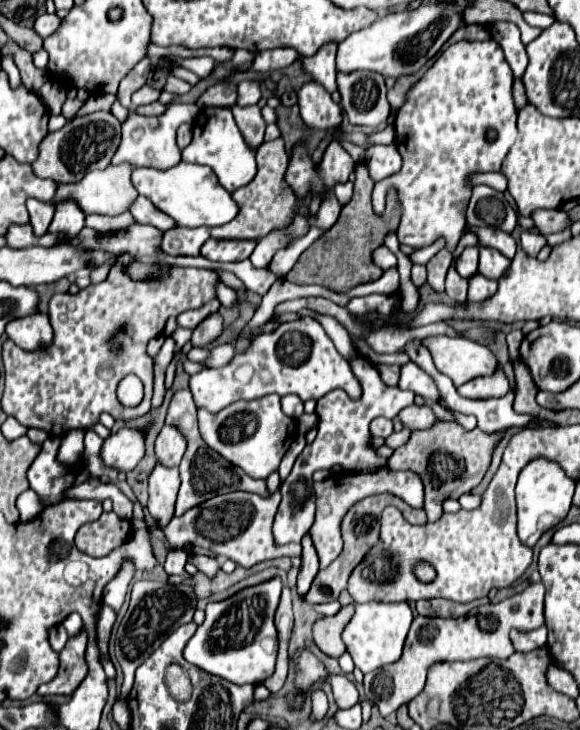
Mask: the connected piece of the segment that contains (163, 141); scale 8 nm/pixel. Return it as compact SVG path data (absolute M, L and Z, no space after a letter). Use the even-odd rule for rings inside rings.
M171 104L165 114L161 116L141 116L135 110L129 112L127 120L121 124L123 126L123 138L121 144L111 160L111 164L121 164L121 162L131 162L135 168L137 166L149 166L157 170L167 170L173 164L181 162L181 150L175 144L175 132L183 122L195 120L199 114L197 104Z

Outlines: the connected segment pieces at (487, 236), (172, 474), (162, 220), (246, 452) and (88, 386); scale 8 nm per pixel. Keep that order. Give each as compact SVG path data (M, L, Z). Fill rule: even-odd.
M471 228L471 232L475 232L479 236L479 246L489 246L499 250L503 256L513 258L515 256L515 248L517 242L513 240L511 234L501 232L497 228Z
M155 464L149 474L149 502L147 510L161 526L165 526L173 518L175 498L179 488L179 472L177 468L169 468L163 464Z
M137 196L137 200L129 206L129 214L139 224L149 224L149 226L155 226L161 230L175 228L175 222L167 214L161 214L157 208L153 208L153 204L149 204L149 200L145 196Z
M277 394L261 396L257 400L237 400L217 414L199 408L197 414L201 436L209 444L209 448L219 452L225 460L239 466L253 478L267 478L279 468L279 462L287 452L293 434L297 432L295 420L283 414Z
M127 258L125 262L115 264L115 266L109 270L109 276L107 276L103 282L99 282L99 284L91 284L89 288L79 290L79 294L69 294L69 292L67 292L67 294L53 294L53 296L49 298L49 322L51 322L51 326L53 326L53 344L29 352L29 350L19 348L19 346L13 344L11 340L5 340L5 342L3 342L5 392L3 392L1 404L3 404L3 412L5 412L7 416L17 418L17 420L19 420L21 424L25 424L27 428L43 428L49 436L65 436L69 430L75 430L75 428L85 430L85 428L97 424L101 412L109 412L109 414L113 414L115 420L131 420L131 418L137 418L137 416L143 416L143 414L149 412L149 408L151 408L151 394L153 394L153 360L151 360L151 356L145 354L145 346L147 346L147 342L153 340L153 338L157 338L157 336L163 332L165 322L167 322L169 316L179 316L181 312L191 310L191 308L199 308L199 306L203 306L205 302L209 302L211 298L215 298L215 296L217 296L217 294L215 294L215 284L219 282L219 278L217 278L215 272L205 270L205 268L179 268L179 266L171 266L171 268L169 268L169 276L167 276L165 280L149 280L149 282L141 282L141 280L133 280L133 278L125 272L125 266L129 266L129 264L135 262L135 260L139 260L139 258ZM127 374L135 374L135 376L139 376L141 382L143 382L143 386L145 386L145 394L143 394L141 404L139 404L139 406L133 406L133 408L123 406L123 404L119 402L117 394L115 394L119 380L121 380L123 376L127 376Z

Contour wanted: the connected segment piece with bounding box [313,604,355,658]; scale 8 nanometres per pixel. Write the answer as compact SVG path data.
M353 604L341 606L341 610L335 616L319 618L313 624L313 640L321 648L321 652L325 652L327 656L339 658L345 652L345 644L341 640L341 632L349 624L349 620L353 616L353 608L355 608Z

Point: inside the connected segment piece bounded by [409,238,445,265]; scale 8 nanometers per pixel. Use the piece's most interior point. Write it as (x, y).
(422, 256)

